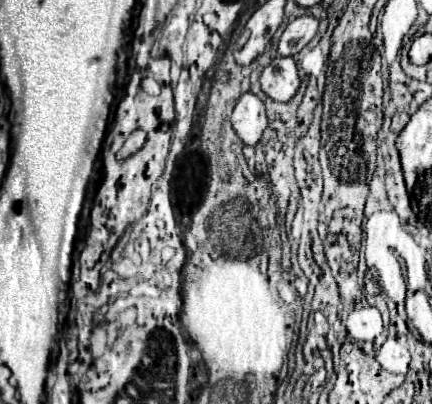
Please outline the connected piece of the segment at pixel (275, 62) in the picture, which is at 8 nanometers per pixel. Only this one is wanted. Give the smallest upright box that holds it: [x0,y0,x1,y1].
[261,56,299,102]

